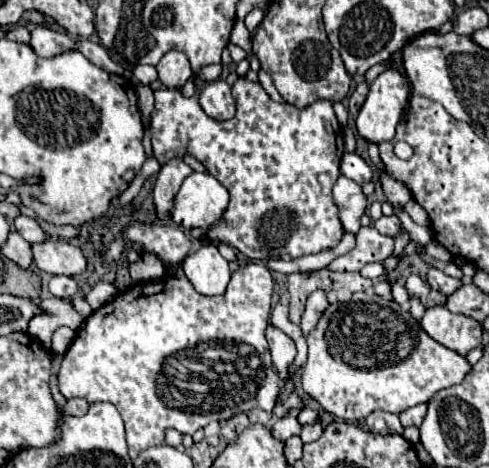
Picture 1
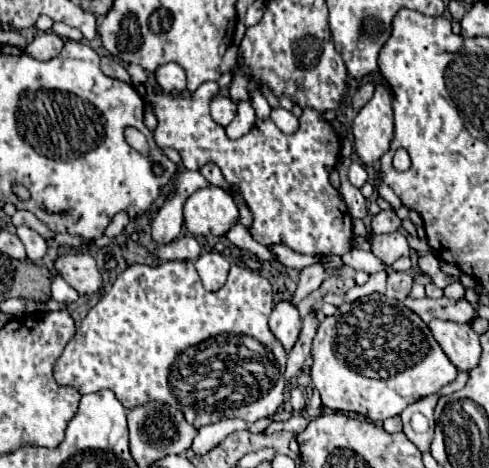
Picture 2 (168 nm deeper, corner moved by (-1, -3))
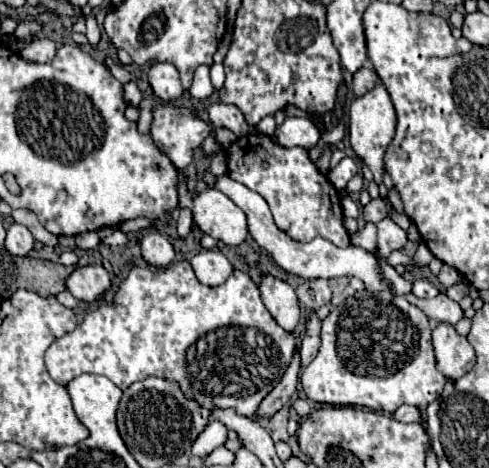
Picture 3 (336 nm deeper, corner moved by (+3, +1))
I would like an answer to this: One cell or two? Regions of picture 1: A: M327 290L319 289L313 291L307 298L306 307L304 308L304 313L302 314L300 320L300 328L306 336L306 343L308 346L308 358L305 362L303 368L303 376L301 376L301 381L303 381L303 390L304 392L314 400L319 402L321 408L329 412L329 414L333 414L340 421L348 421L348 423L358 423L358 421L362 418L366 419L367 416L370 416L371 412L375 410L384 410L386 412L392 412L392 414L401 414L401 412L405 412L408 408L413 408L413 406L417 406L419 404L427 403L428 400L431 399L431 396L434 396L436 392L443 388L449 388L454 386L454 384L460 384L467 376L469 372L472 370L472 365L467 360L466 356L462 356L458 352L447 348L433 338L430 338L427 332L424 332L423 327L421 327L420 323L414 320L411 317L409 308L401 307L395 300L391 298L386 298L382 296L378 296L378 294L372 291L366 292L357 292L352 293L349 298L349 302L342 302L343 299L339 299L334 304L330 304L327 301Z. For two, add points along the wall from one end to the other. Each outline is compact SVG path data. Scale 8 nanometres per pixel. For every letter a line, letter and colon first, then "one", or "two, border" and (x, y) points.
A: two, border (329, 303), (318, 320), (306, 337)

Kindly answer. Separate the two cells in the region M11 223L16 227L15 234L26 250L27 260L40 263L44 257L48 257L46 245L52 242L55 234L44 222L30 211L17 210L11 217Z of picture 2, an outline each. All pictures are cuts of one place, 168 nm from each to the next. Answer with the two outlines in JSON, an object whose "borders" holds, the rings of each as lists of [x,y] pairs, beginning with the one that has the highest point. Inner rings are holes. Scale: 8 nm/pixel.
{"borders":[[[[17,210],[14,216],[11,217],[11,223],[13,223],[16,228],[18,228],[18,226],[30,227],[30,229],[38,232],[43,239],[49,242],[52,242],[53,237],[55,237],[54,232],[48,228],[44,222],[40,221],[34,213],[30,213],[30,211]]],[[[18,226],[15,234],[20,238],[22,246],[26,250],[27,260],[40,263],[44,257],[48,257],[46,245],[49,245],[49,241],[43,239],[38,232],[30,227]]]]}

